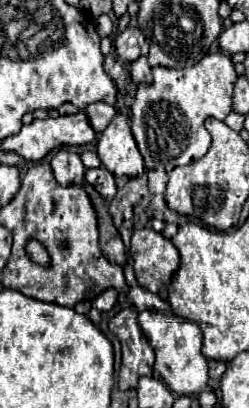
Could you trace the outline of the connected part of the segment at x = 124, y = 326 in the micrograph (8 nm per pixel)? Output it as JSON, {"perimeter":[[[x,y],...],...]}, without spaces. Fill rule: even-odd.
{"perimeter":[[[122,309],[110,321],[110,331],[118,337],[122,347],[122,361],[120,367],[120,389],[128,391],[138,385],[140,373],[138,367],[142,361],[148,365],[154,363],[154,351],[148,345],[144,333],[136,321],[136,309]]]}

